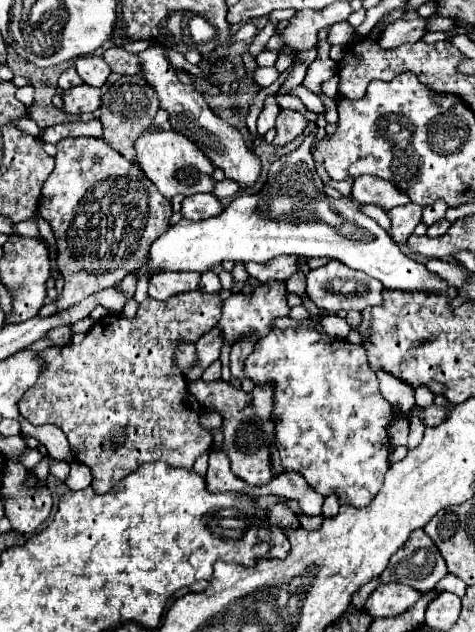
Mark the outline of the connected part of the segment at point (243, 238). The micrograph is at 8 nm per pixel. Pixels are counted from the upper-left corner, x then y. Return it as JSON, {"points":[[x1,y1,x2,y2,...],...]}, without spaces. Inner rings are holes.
{"points":[[300,146,296,152,282,156,280,160,276,160,270,170,268,170,268,184,262,188,262,192,258,194,242,194,236,196,232,200,232,204,226,206,226,210,220,216,208,218,208,220,186,220,182,218,178,224,170,226,150,248,150,260,148,264,144,264,138,272,140,272,140,280,138,280,138,288,136,288,136,302,142,304,142,300,148,298,146,290,148,290,148,278,144,274,144,270,148,268,160,268,160,270,174,270,174,272,182,272,182,270,196,270,196,272,204,272,214,264,222,264,224,260,232,260,232,262,268,262,280,254,294,254,294,256,304,256,304,258,316,258,316,256,326,256,326,258,334,258,340,260,342,264,346,264,348,268,354,270,362,270,368,276,380,280,386,288,402,288,402,290,424,290,424,292,434,292,434,294,442,294,448,290,448,284,444,280,440,280,436,274,428,272,424,264,414,262,412,258,408,258,406,254,400,252,398,244,394,240,390,240,388,232,382,230,378,226,376,220,368,218,362,210,362,204,358,204,358,200,350,198,340,198,334,200,330,196,324,194,322,190,322,180,316,174,314,168,314,158,310,154,310,146],[328,208,332,210,336,216,350,216,350,238,346,234,340,232,340,228,334,224,324,222,324,218,320,216,320,210]]}

